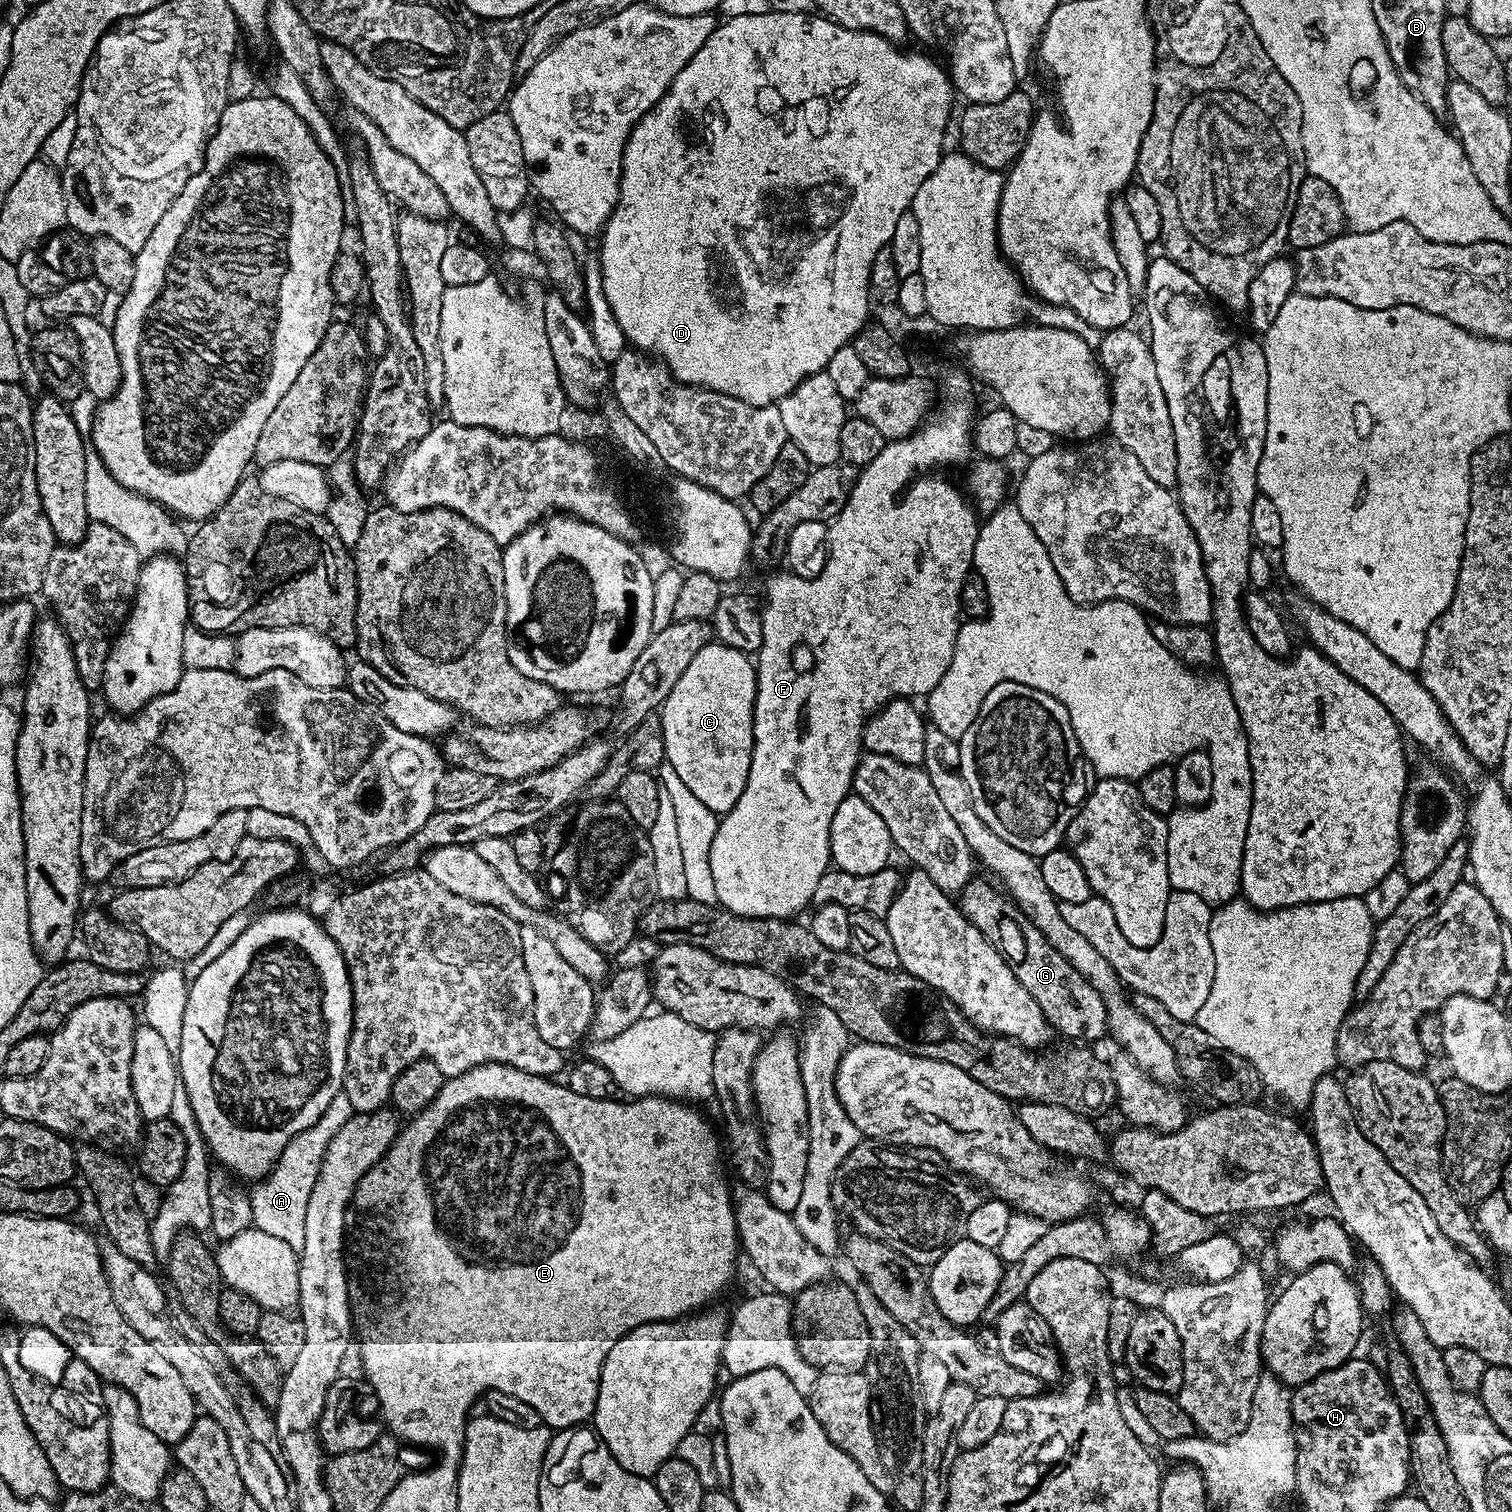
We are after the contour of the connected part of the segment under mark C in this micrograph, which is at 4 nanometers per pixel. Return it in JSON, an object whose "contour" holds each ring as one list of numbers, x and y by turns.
{"contour":[[713,642,702,646,702,650,698,650,698,654,691,660,690,666,686,666,686,671,682,674,682,678,678,678,674,690,670,690,670,694,666,698,663,708,659,709,658,715,662,722,662,738,664,739,664,760,670,766,674,766,674,770,682,777,682,783,684,783,705,806,710,806,710,810,717,814,729,812,734,806,734,802,738,802,738,798,742,798,742,790,746,790,746,778,750,774,750,758,754,750,755,705,756,665,753,657,749,655,749,653,739,652,736,648,731,648,719,642]]}

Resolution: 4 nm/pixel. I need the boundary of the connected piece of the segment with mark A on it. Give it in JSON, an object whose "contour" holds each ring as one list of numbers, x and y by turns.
{"contour":[[341,1090,326,1106,326,1110,314,1126,302,1130,282,1150,276,1164,263,1180,251,1189,252,1222,255,1228,263,1230,274,1238,286,1242,297,1254,302,1250,306,1238,306,1202,310,1200,310,1190,320,1173,320,1163,324,1157,330,1138,354,1115,350,1098]]}

